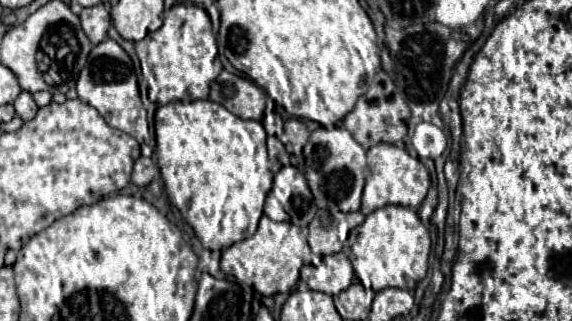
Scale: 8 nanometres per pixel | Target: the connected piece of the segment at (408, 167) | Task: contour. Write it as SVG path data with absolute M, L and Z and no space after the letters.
M379 143L367 151L367 163L369 163L369 175L367 175L363 199L361 199L361 213L363 215L369 215L375 209L381 209L389 203L419 208L427 195L429 185L431 185L429 171L419 159L411 157L403 147Z

